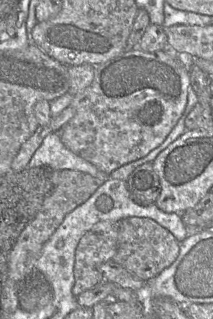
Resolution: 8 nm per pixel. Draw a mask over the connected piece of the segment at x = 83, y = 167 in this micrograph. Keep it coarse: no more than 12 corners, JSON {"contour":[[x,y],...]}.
{"contour":[[58,133],[48,134],[28,168],[108,175],[70,151]]}

